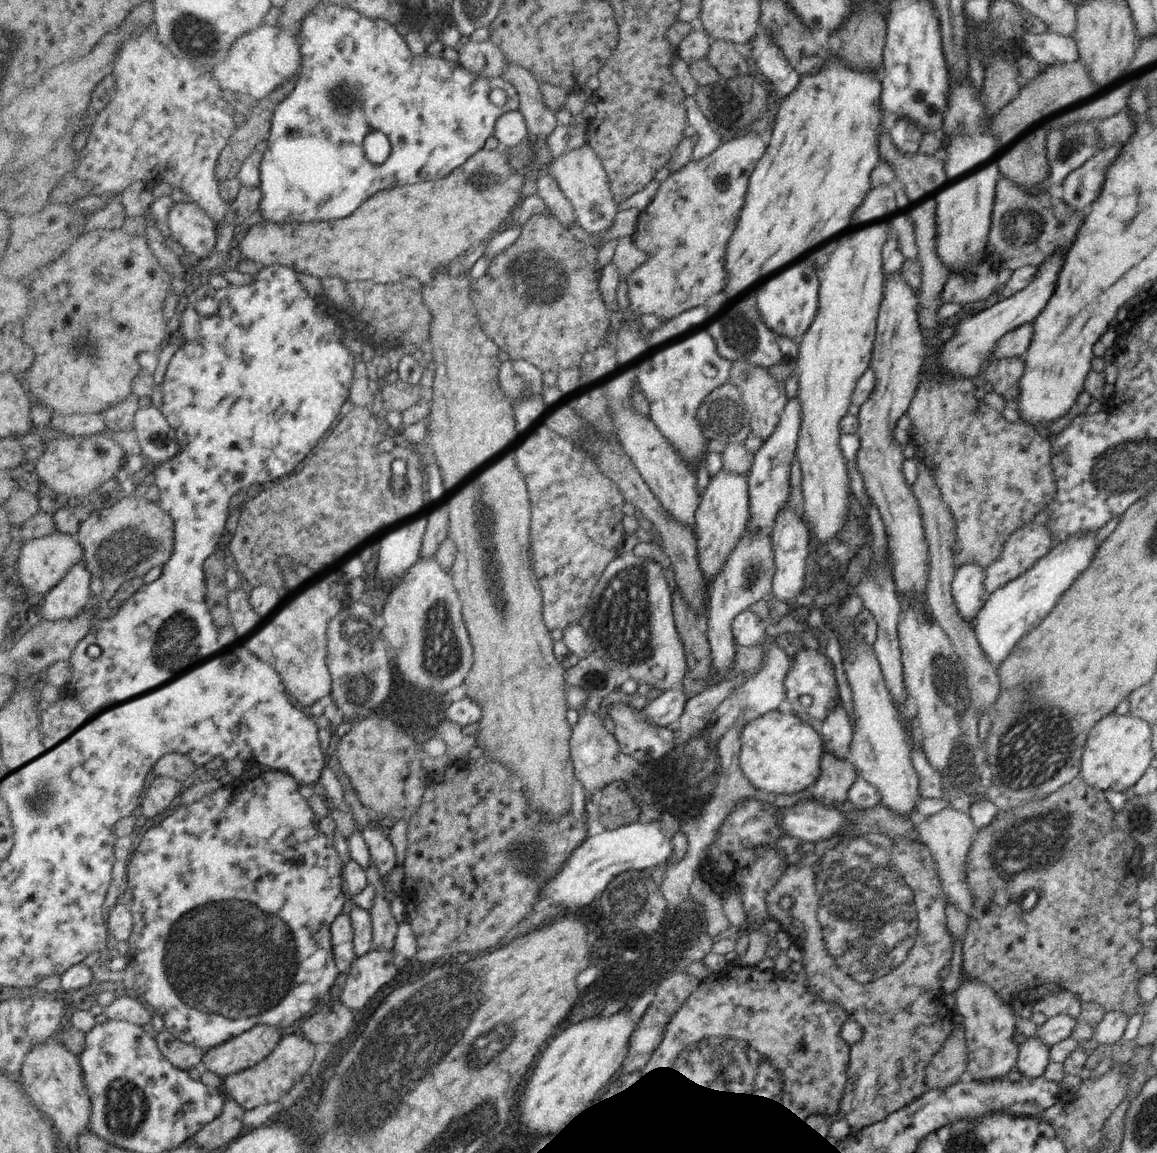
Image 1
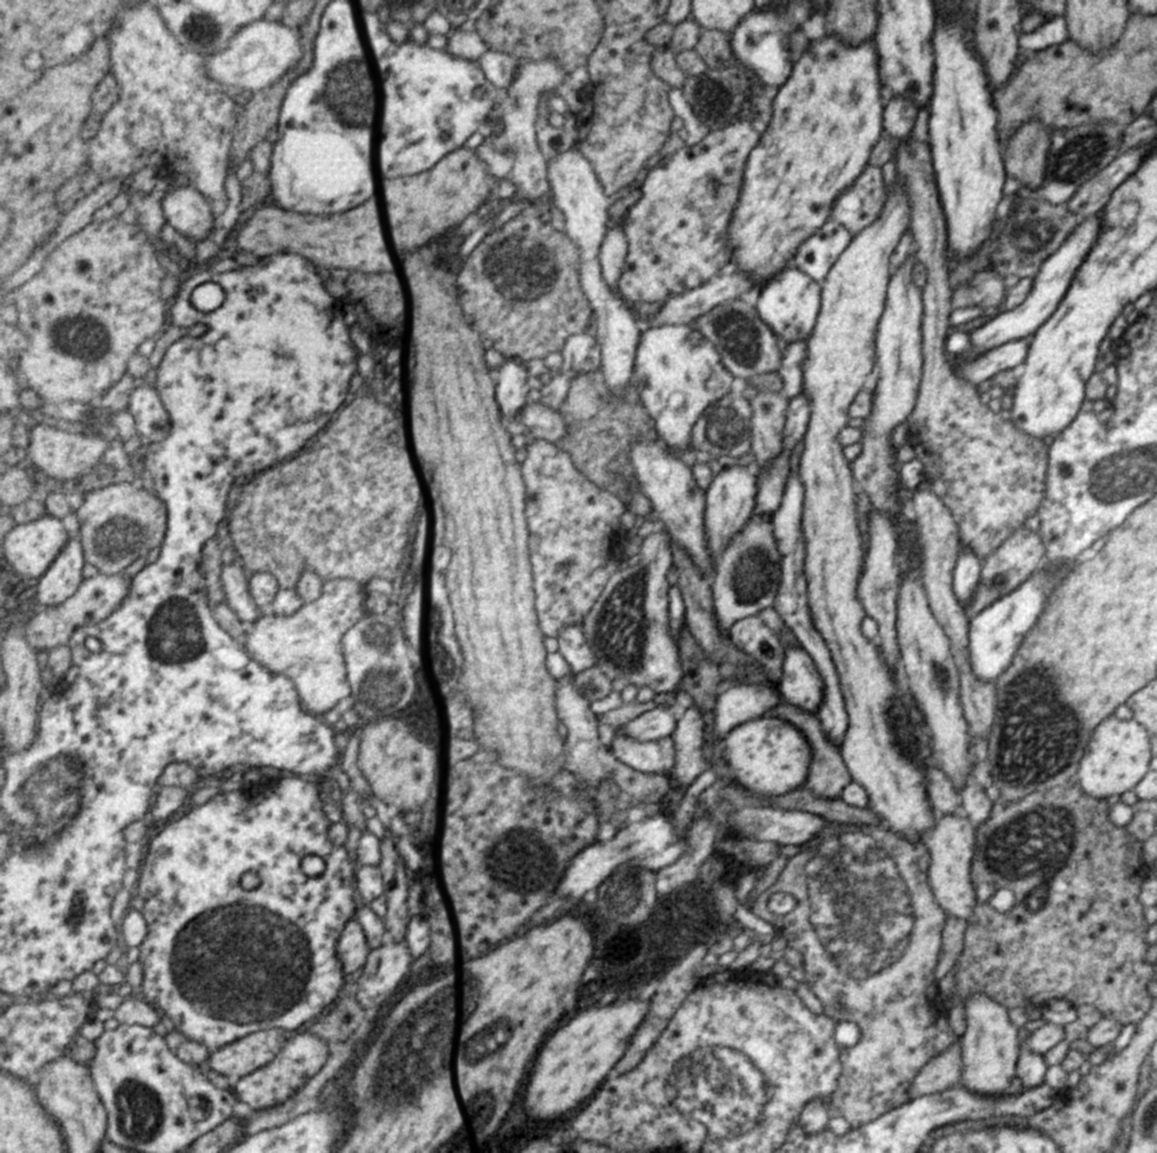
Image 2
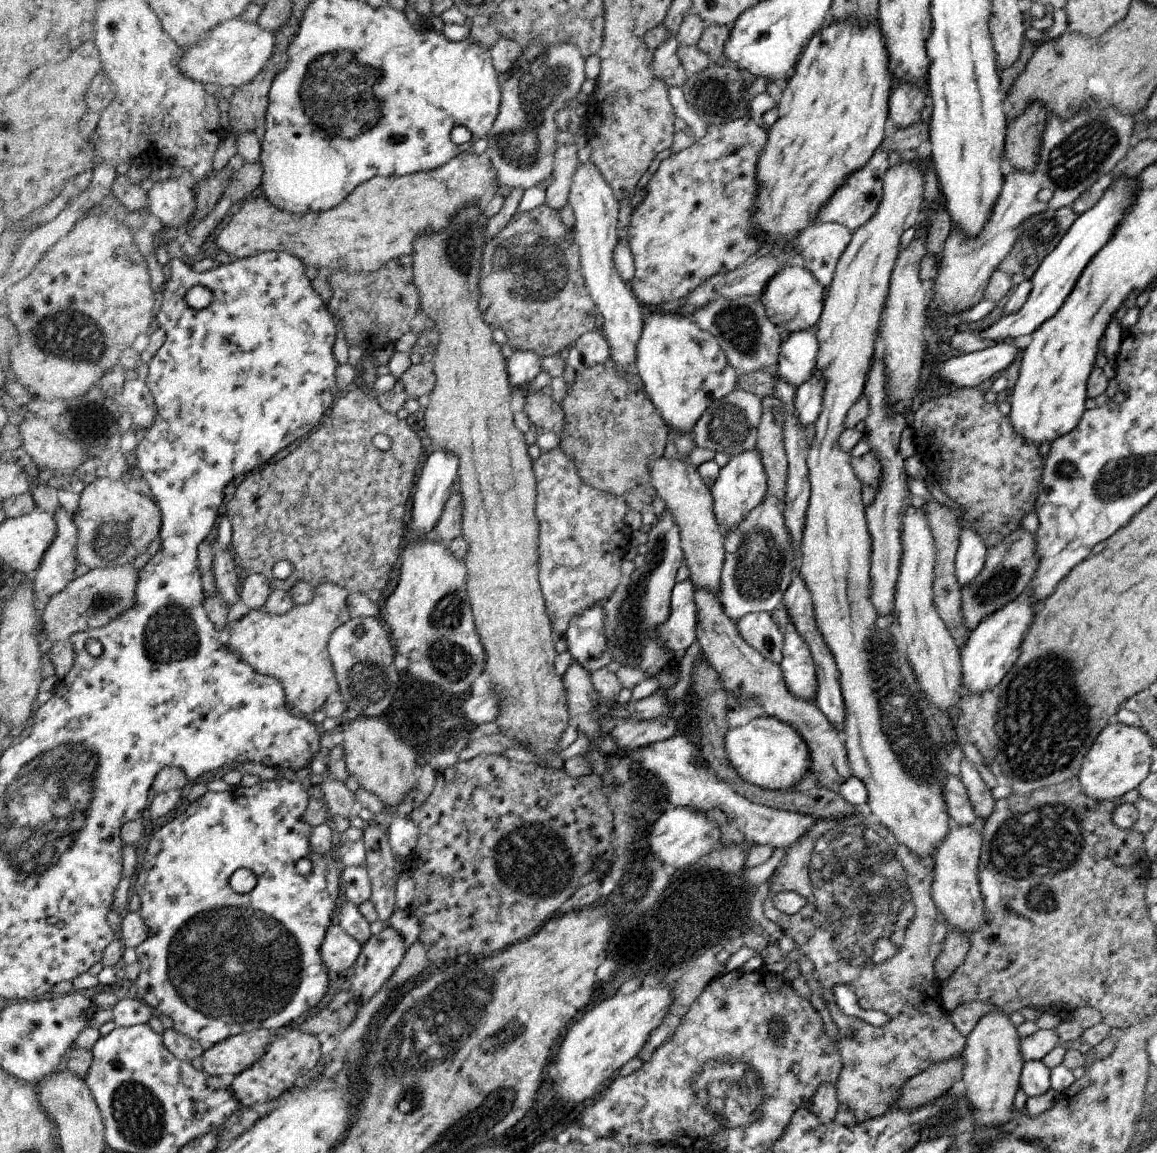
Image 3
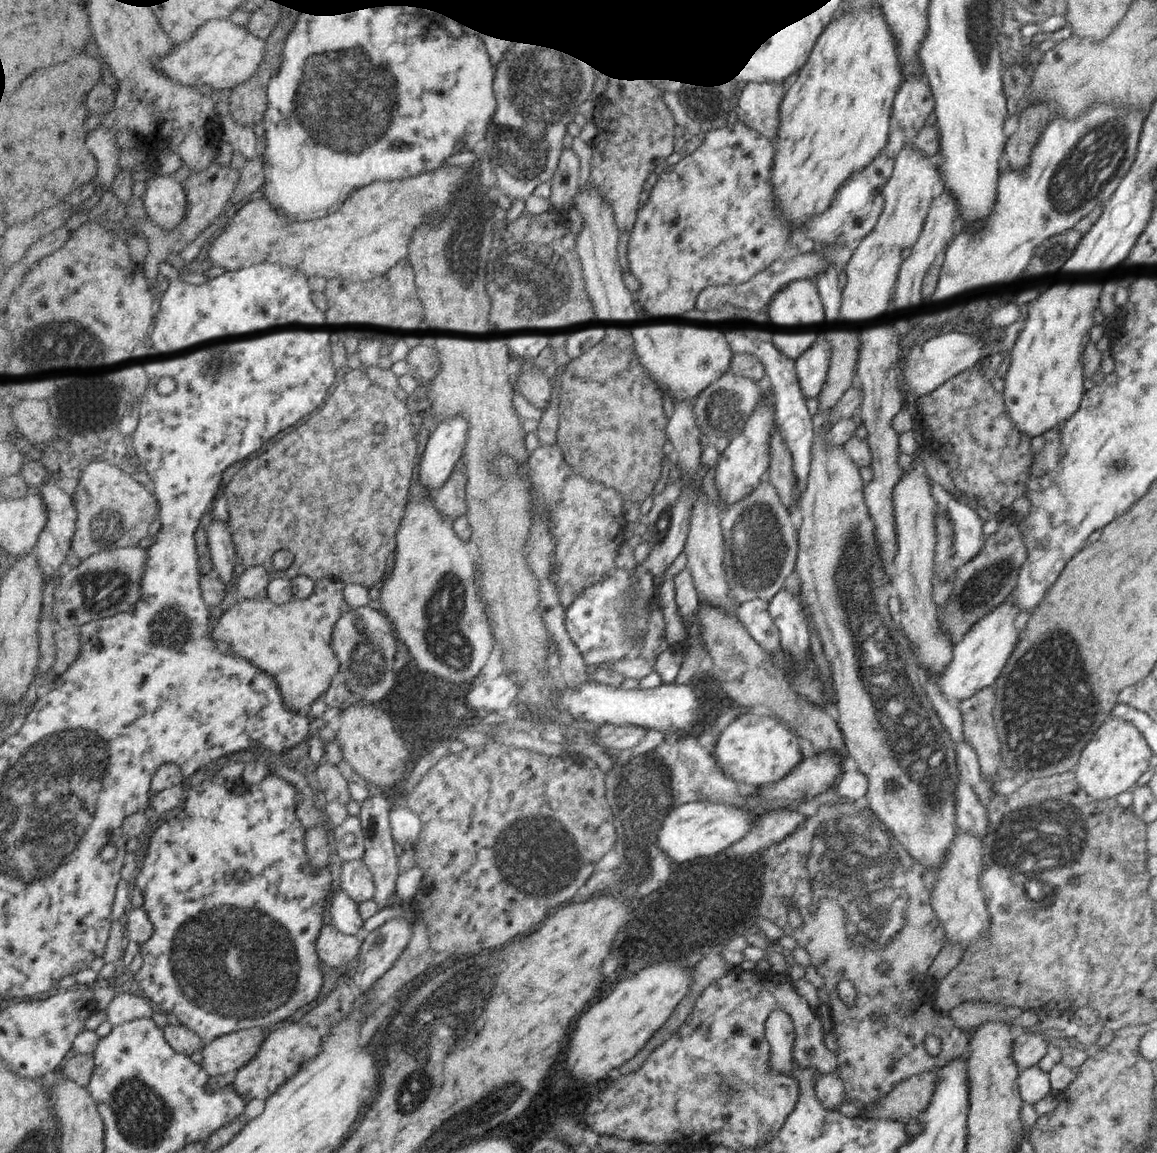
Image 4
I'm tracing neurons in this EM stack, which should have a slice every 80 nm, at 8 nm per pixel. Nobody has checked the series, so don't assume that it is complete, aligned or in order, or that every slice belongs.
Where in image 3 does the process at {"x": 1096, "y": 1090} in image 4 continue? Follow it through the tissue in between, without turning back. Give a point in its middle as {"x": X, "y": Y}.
{"x": 1092, "y": 1127}

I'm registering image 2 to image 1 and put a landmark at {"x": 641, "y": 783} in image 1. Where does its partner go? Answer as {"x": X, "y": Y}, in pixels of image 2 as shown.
{"x": 637, "y": 790}

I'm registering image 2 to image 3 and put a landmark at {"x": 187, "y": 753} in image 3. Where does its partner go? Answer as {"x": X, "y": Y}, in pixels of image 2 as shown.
{"x": 193, "y": 752}

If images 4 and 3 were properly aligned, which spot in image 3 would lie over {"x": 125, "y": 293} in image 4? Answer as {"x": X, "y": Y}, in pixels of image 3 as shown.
{"x": 124, "y": 279}

